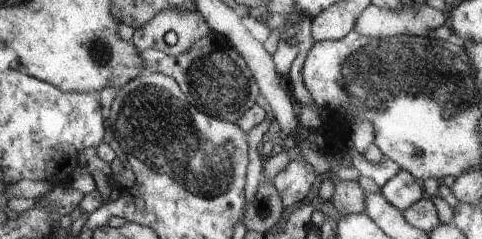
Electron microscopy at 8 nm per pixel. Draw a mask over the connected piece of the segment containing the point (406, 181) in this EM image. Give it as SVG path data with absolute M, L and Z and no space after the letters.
M400 170L398 174L394 174L381 187L381 195L392 206L396 206L401 211L410 208L414 202L418 202L421 198L424 198L422 183L406 170Z

